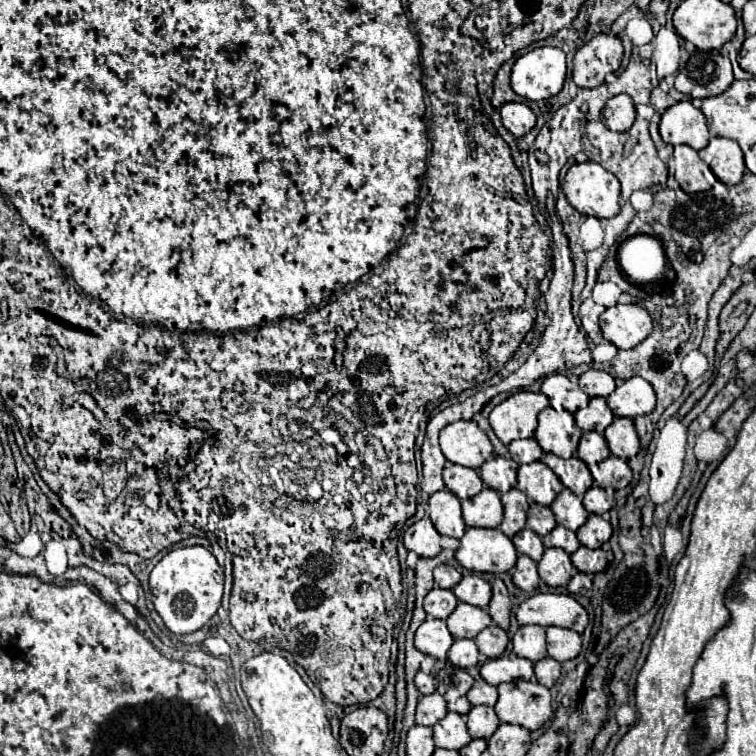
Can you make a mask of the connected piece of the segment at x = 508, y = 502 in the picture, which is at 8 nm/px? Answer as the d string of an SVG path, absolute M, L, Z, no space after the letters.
M511 489L507 493L501 495L503 507L505 507L505 517L503 523L499 525L499 529L507 535L513 537L515 533L519 533L525 527L525 519L527 519L527 497L525 493L521 493L519 489Z

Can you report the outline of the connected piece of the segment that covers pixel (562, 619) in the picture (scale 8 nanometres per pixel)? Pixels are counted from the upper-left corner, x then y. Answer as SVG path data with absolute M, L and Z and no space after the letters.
M537 593L523 601L517 609L519 625L557 625L577 631L579 635L589 623L587 611L571 595L563 593Z

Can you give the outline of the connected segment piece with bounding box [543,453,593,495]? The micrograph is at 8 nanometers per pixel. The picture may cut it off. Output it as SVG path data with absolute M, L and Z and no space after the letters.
M547 453L543 463L561 479L561 483L567 489L571 489L577 495L583 495L593 485L591 471L587 469L587 465L579 457L561 459L561 457L553 455L553 453Z

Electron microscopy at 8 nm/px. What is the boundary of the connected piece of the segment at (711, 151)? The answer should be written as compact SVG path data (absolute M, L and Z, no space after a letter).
M711 137L707 147L703 147L699 155L725 185L737 185L741 181L746 166L737 141L725 137Z

